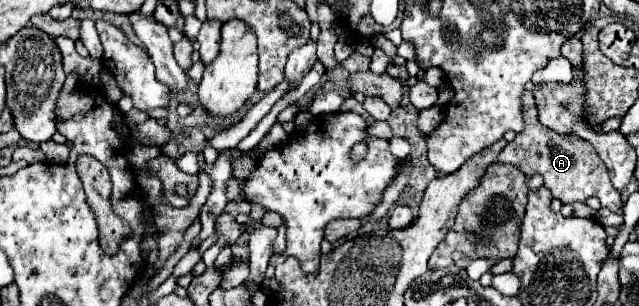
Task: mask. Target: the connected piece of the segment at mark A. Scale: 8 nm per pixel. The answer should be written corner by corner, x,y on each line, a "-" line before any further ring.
531,91
523,93
523,123
525,129
517,133
515,141
509,143
497,157
499,163
515,165
527,179
531,173
539,173
545,179
545,187
551,191
553,197
561,199
561,203
573,203
573,201
587,201
589,197
597,197
603,207
611,209
613,213
623,213
623,203
619,191
611,185
609,171
605,163
595,153
595,147
589,141
583,141
575,135
559,135
537,121
537,109
535,99

